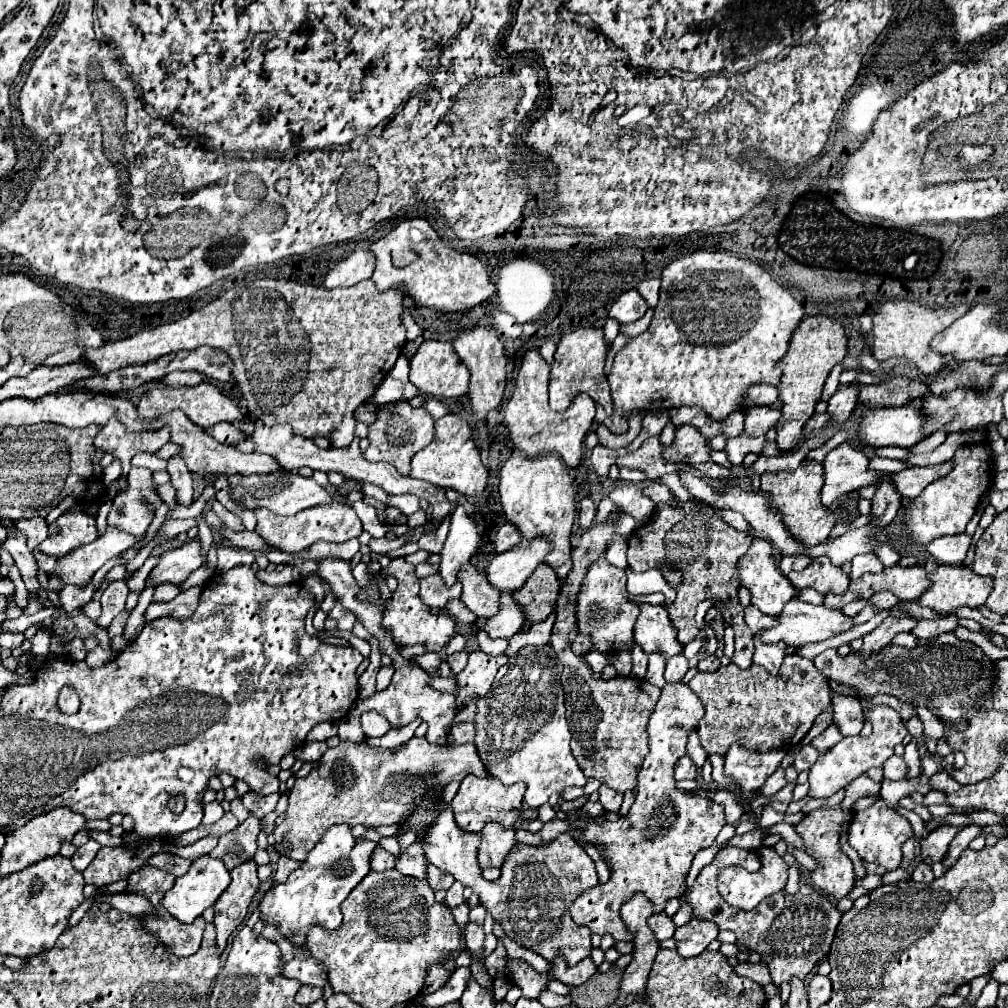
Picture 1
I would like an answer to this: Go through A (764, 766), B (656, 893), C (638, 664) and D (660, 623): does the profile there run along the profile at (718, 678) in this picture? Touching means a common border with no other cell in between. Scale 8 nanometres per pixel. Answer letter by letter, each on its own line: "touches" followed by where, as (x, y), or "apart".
A: touches (752, 749)
B: touches (701, 703)
C: apart
D: apart

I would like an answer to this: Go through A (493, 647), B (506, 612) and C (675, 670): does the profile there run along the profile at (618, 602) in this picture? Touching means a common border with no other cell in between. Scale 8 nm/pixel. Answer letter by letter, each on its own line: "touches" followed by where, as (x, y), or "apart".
A: apart
B: apart
C: apart

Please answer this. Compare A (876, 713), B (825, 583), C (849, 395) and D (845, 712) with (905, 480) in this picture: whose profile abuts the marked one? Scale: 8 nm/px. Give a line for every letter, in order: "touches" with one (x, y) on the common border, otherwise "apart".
A: apart
B: apart
C: apart
D: apart

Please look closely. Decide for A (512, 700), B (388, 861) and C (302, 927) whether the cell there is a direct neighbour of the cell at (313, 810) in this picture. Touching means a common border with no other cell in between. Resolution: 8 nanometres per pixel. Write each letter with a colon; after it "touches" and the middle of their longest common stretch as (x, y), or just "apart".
A: touches (482, 759)
B: apart
C: touches (323, 836)

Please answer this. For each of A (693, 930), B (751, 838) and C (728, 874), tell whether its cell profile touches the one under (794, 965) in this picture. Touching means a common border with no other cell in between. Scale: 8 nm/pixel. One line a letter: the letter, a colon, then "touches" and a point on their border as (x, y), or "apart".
A: touches (708, 920)
B: touches (741, 848)
C: touches (749, 871)

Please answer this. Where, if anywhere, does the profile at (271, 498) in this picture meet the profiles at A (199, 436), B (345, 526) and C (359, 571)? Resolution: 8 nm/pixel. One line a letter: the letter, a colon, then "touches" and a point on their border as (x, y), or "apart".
A: touches (264, 473)
B: touches (291, 515)
C: apart

